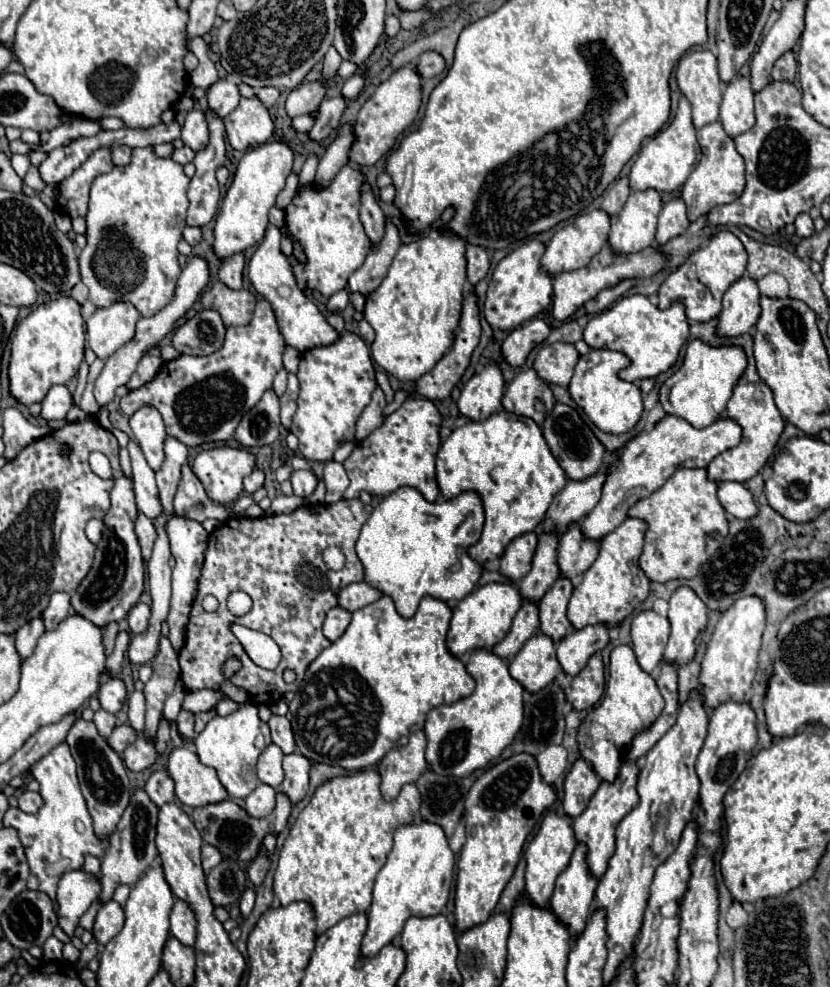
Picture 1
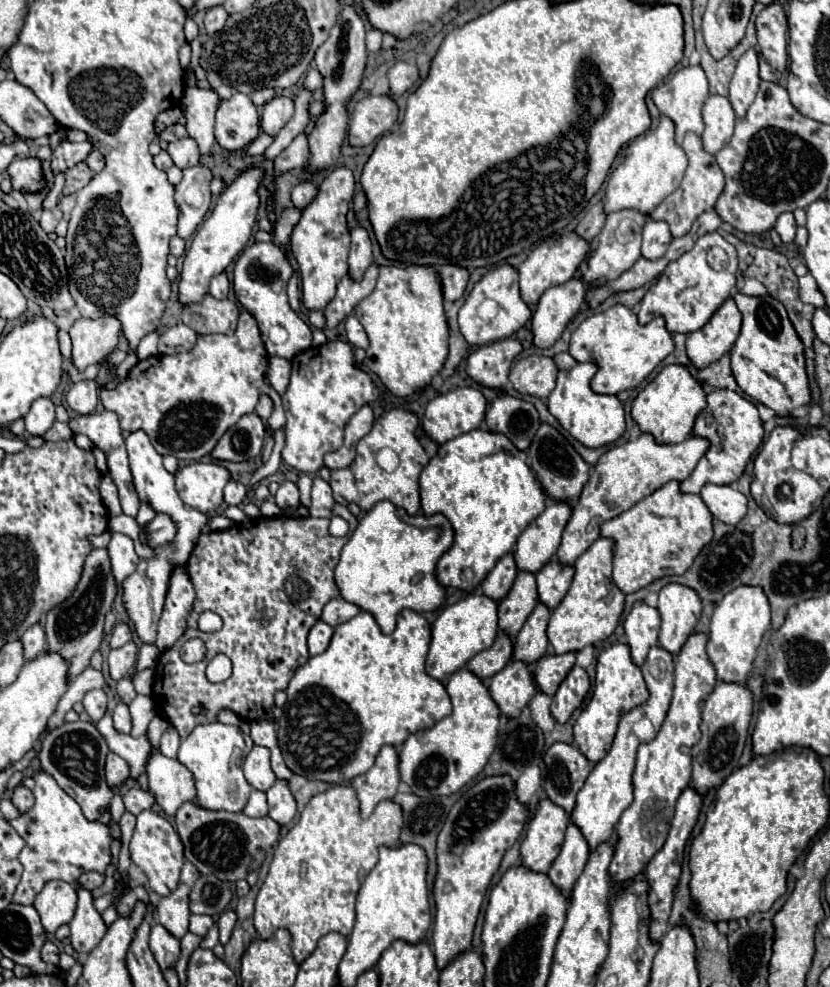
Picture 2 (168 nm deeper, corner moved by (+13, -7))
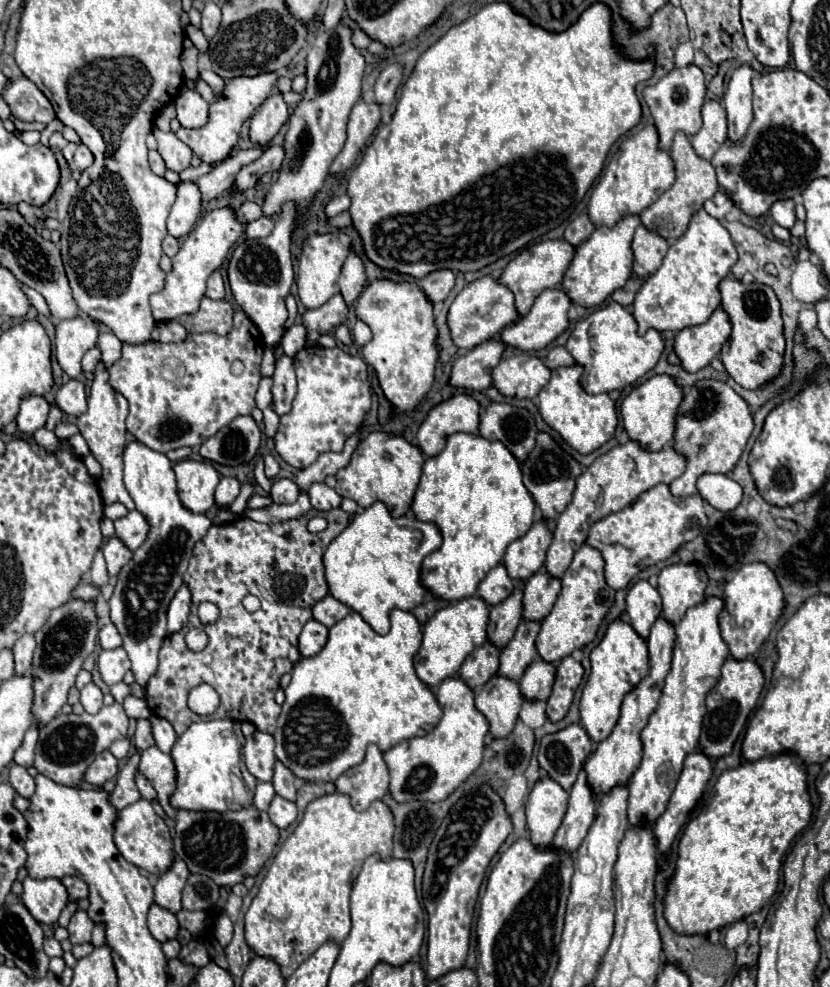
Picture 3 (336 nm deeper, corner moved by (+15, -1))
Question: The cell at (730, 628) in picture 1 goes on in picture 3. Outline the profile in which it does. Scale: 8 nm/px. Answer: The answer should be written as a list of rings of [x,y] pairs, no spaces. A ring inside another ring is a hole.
[[[752,562],[742,566],[732,580],[724,586],[724,610],[720,616],[722,638],[730,646],[730,654],[736,660],[750,658],[762,642],[768,638],[772,626],[784,610],[784,594],[778,584],[776,572],[764,562]]]

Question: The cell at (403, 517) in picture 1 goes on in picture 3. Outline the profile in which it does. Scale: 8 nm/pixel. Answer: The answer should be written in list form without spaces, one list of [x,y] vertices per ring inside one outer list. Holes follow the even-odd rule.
[[[374,502],[354,514],[342,534],[338,534],[324,552],[326,582],[330,594],[358,612],[364,622],[378,634],[388,632],[388,614],[394,608],[416,608],[426,590],[420,584],[422,560],[442,544],[440,530],[430,522],[420,522],[414,516],[392,518],[384,504]]]

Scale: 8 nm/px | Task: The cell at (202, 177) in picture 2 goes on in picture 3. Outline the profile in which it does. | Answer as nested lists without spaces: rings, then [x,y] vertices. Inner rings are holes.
[[[194,182],[178,184],[178,198],[168,216],[168,234],[174,238],[186,236],[200,216],[200,190]]]

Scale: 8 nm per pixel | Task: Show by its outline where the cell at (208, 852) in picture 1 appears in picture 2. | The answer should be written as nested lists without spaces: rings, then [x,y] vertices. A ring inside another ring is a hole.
[[[184,862],[178,888],[170,896],[160,898],[160,904],[156,908],[158,924],[162,924],[178,940],[188,932],[188,924],[190,924],[188,894],[190,894],[190,888],[192,888],[192,884],[196,882],[198,876],[200,876],[198,868],[192,866],[190,862]]]

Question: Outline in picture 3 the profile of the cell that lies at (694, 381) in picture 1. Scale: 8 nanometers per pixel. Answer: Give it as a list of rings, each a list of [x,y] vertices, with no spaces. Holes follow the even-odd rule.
[[[658,374],[634,388],[620,406],[622,424],[628,438],[638,442],[642,450],[658,452],[672,442],[672,420],[676,420],[676,404],[682,400],[682,388],[666,374]]]

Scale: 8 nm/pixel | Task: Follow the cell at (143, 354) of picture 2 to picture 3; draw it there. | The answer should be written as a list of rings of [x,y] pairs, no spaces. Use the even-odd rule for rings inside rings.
[[[228,206],[216,208],[208,212],[204,218],[200,218],[198,226],[186,236],[178,254],[172,258],[172,270],[166,274],[164,288],[150,298],[154,320],[164,322],[164,320],[180,318],[182,314],[194,314],[206,292],[208,276],[220,268],[228,250],[242,234],[244,234],[244,226],[236,220],[234,210],[230,210]]]

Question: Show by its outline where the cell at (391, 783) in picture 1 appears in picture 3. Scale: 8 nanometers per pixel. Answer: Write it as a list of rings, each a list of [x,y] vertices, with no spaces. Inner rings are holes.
[[[368,746],[364,762],[344,772],[336,782],[336,792],[350,796],[352,808],[364,812],[374,800],[388,794],[388,768],[382,752],[376,746]]]

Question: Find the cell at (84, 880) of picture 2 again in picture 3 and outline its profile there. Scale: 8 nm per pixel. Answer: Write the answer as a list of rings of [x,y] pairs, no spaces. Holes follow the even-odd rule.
[[[64,876],[62,878],[62,884],[68,890],[68,900],[70,902],[80,900],[80,898],[88,898],[88,886],[84,884],[84,880],[80,880],[76,876]]]

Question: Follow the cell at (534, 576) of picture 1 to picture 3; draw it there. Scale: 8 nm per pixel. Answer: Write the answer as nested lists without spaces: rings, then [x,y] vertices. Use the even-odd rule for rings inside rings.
[[[514,590],[512,596],[490,608],[488,640],[494,646],[504,648],[512,640],[520,620],[522,620],[522,592]]]

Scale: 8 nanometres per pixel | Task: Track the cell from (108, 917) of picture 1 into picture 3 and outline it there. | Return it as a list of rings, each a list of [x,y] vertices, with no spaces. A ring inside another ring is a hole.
[[[78,910],[68,924],[68,934],[70,934],[70,942],[72,944],[86,944],[90,942],[92,936],[92,928],[94,922],[88,918],[88,914],[84,910]]]

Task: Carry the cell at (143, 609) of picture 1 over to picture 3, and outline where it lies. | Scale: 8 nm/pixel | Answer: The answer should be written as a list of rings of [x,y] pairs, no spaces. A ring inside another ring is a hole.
[[[106,624],[106,626],[100,628],[100,632],[98,632],[98,642],[100,642],[102,650],[112,650],[112,648],[122,646],[120,634],[116,632],[116,626],[114,626],[114,624]]]

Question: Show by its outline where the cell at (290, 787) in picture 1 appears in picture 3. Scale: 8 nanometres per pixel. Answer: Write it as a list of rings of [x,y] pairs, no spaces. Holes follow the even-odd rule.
[[[276,796],[268,808],[268,816],[270,816],[270,822],[282,830],[282,828],[288,828],[296,820],[298,810],[296,810],[294,802],[288,802],[288,800]]]

